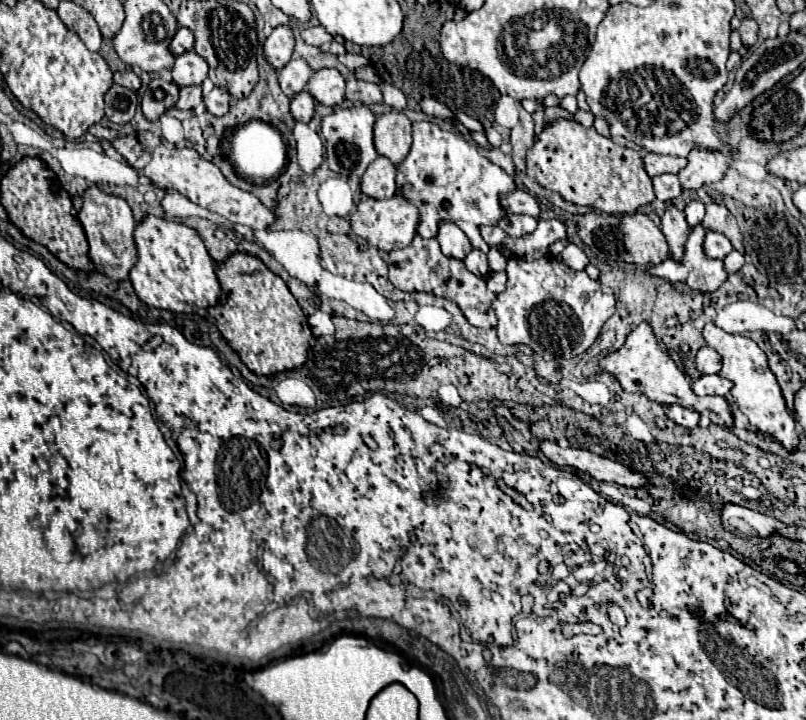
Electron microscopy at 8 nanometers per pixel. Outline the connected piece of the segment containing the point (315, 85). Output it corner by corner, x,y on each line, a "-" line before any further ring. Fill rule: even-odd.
333,67
315,71
305,89
323,105
335,107
345,99
345,79

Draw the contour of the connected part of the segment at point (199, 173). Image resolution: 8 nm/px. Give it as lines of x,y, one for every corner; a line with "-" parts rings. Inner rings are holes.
135,131
133,135
115,137
111,141
111,147
141,175
147,177
153,185
159,189
173,189
193,201
195,205
207,207
213,213
223,215
225,219
233,223
247,225
251,229
265,229
275,221
273,211
269,211
255,195
241,191
239,187
231,185
219,167
215,167
211,161
203,159
195,149
175,149
165,147
163,141
153,135
151,131

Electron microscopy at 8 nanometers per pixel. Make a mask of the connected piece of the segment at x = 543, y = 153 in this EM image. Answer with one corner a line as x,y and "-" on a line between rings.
557,119
535,135
525,163
527,175
535,183
575,205
589,205
605,213
633,213
655,201
641,153
633,147
615,145
613,139
599,135
593,127
583,127
575,119

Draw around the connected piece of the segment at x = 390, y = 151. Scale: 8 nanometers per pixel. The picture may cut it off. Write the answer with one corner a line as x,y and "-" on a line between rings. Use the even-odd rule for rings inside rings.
389,111
375,121
375,149
395,165
403,161
411,149
411,121
403,111

